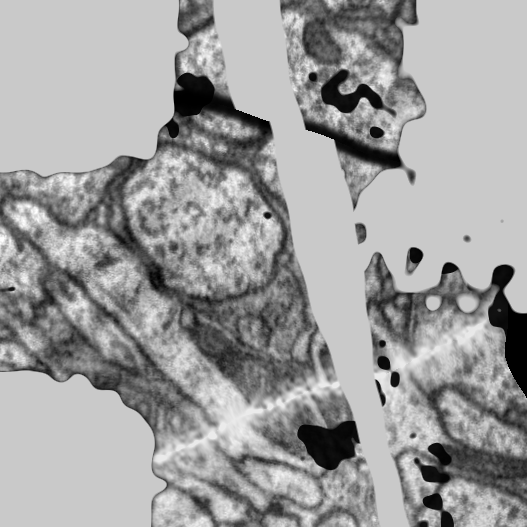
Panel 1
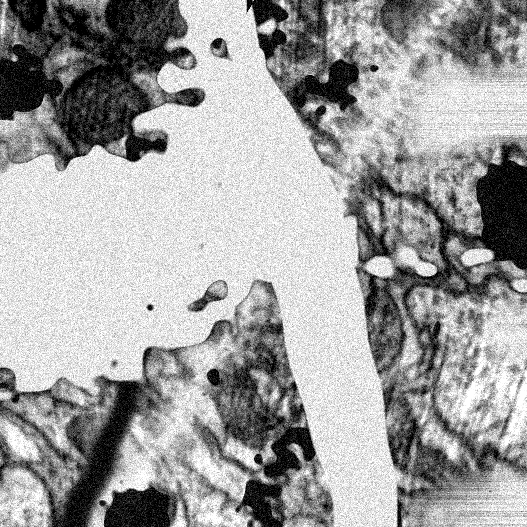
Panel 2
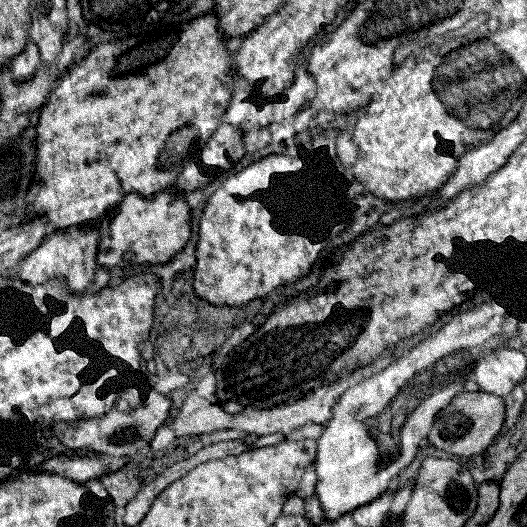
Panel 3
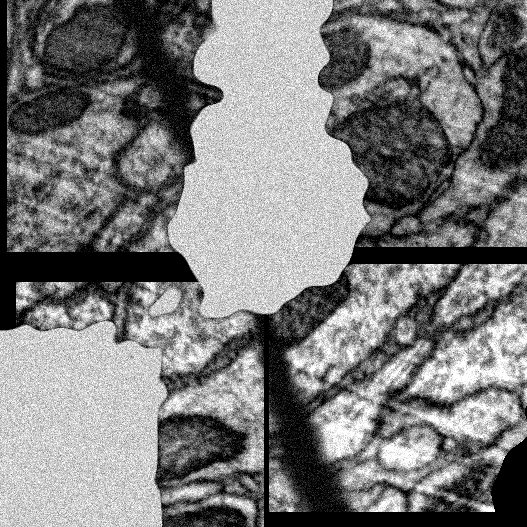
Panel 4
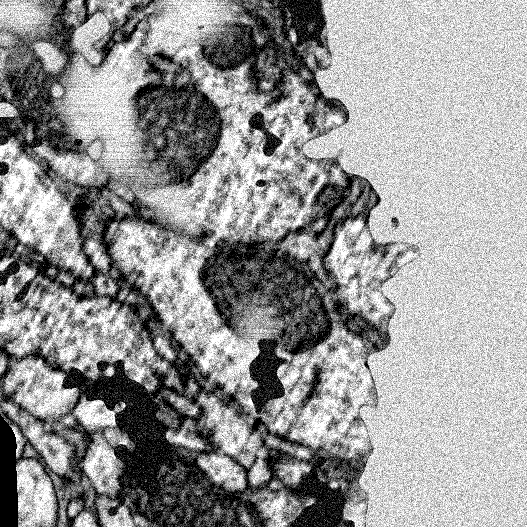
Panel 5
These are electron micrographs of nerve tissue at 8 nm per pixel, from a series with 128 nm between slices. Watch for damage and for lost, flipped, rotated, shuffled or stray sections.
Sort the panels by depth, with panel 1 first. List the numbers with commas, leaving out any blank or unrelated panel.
1, 2, 3, 4, 5

